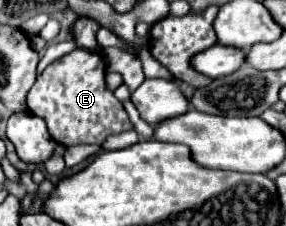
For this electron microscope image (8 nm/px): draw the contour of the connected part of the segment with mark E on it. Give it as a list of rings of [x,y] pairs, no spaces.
[[[77,47],[47,65],[31,87],[27,105],[33,115],[45,119],[51,137],[65,147],[81,143],[103,145],[109,135],[133,129],[121,101],[105,83],[105,61],[97,51]]]

